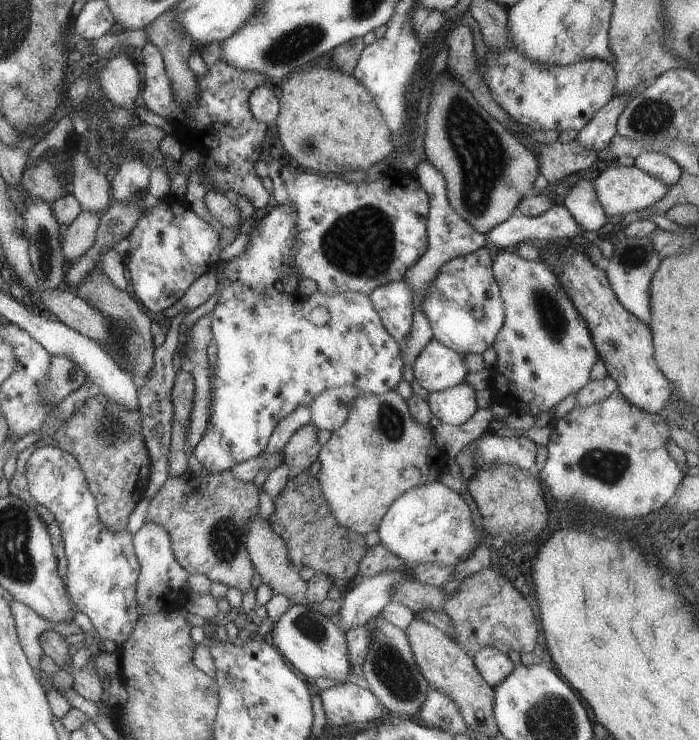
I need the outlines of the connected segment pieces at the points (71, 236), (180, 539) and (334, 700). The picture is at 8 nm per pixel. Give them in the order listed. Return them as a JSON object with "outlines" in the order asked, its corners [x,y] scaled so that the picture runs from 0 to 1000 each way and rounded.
{"outlines":[[[[116,285],[96,305],[86,327],[94,358],[107,354],[133,330],[144,288]]],[[[330,635],[260,638],[240,643],[212,676],[207,700],[239,718],[250,757],[270,777],[293,777],[348,801],[359,795],[363,772],[349,727],[355,703],[369,695],[371,669],[359,650],[340,650]]],[[[496,920],[456,935],[461,957],[471,977],[538,977],[552,968],[541,943],[528,932]]]]}

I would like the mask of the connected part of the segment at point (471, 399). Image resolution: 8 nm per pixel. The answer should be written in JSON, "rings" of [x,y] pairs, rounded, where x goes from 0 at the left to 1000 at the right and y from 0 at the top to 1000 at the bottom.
{"rings":[[[665,516],[645,524],[615,530],[611,535],[615,558],[629,570],[655,574],[682,554],[678,527]]]}

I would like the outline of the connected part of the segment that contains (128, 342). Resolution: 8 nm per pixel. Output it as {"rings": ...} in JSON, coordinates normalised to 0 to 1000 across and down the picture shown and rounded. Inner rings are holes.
{"rings":[[[140,359],[130,365],[130,370],[124,370],[120,384],[119,381],[113,384],[110,395],[134,418],[142,418],[155,432],[159,466],[146,468],[146,472],[153,478],[159,476],[159,484],[187,511],[199,508],[206,512],[206,508],[220,491],[217,480],[220,470],[217,464],[219,451],[215,446],[216,434],[207,426],[207,422],[199,416],[199,411],[187,400],[182,399],[179,393],[165,389]]]}

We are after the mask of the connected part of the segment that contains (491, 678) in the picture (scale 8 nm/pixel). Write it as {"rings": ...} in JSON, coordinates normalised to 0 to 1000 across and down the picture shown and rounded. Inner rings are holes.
{"rings":[[[688,874],[675,885],[675,891],[682,908],[702,930],[715,923],[737,903],[724,882],[705,874]]]}

